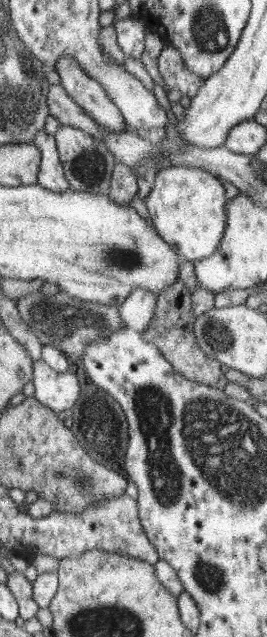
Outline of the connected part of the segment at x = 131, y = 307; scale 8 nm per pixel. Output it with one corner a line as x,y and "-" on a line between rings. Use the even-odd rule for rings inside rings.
145,288
133,289
124,300
121,301
120,316
126,326
134,330
146,330
150,326
157,305
157,296

